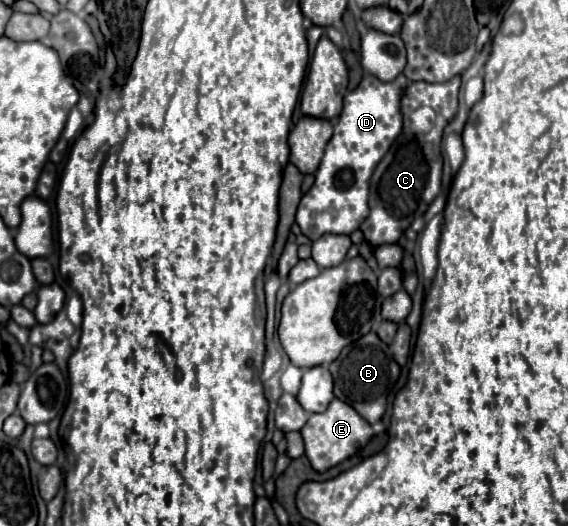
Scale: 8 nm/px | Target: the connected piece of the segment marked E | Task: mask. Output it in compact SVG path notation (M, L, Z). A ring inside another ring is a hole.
M334 399L328 405L328 411L310 415L306 425L300 429L300 435L304 441L304 455L308 457L312 469L316 473L324 473L326 469L352 457L358 451L358 447L364 447L368 443L368 439L374 435L374 431L370 427L370 423L366 419L362 419L348 403Z

